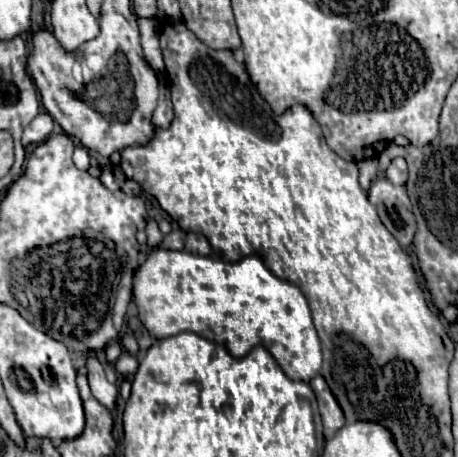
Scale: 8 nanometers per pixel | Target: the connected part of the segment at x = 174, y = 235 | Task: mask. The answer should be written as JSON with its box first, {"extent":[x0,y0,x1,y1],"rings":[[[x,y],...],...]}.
{"extent":[162,230,184,250],"rings":[[[172,230],[170,234],[166,234],[164,240],[162,240],[162,248],[182,250],[184,248],[184,232],[182,230]]]}

